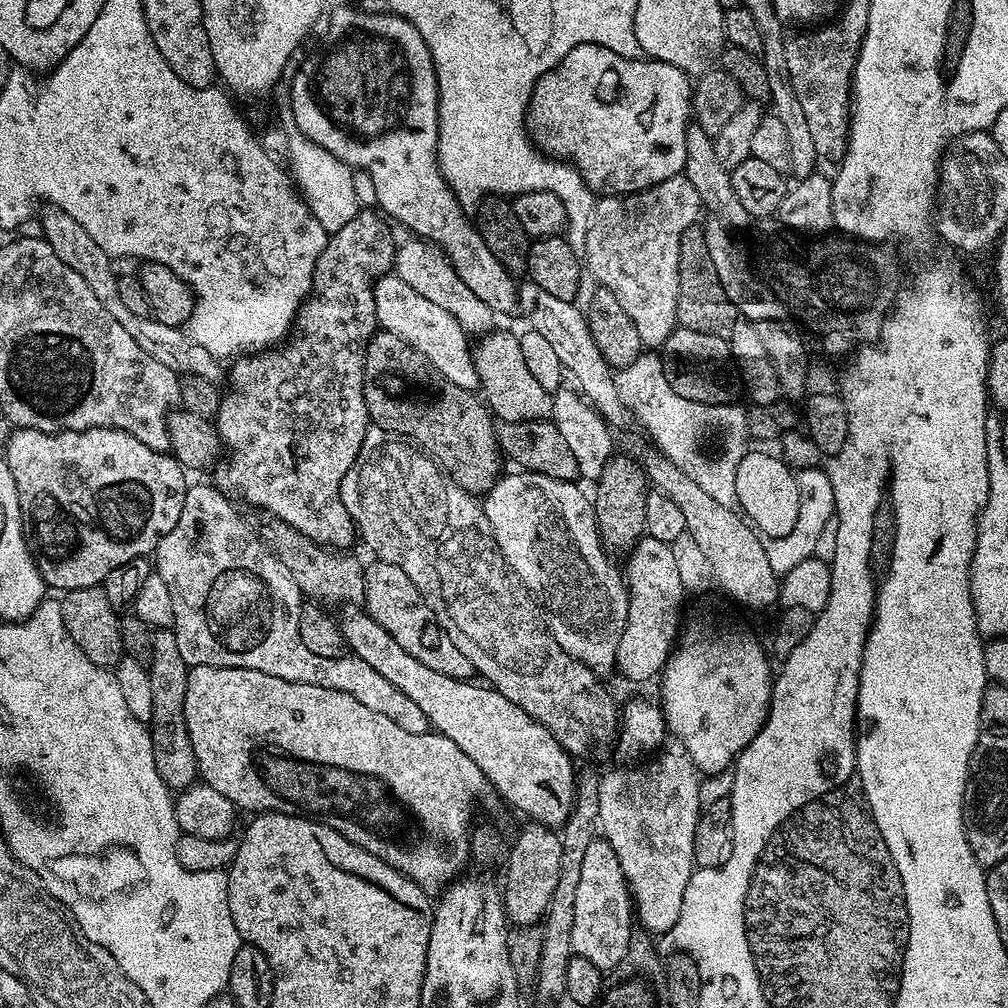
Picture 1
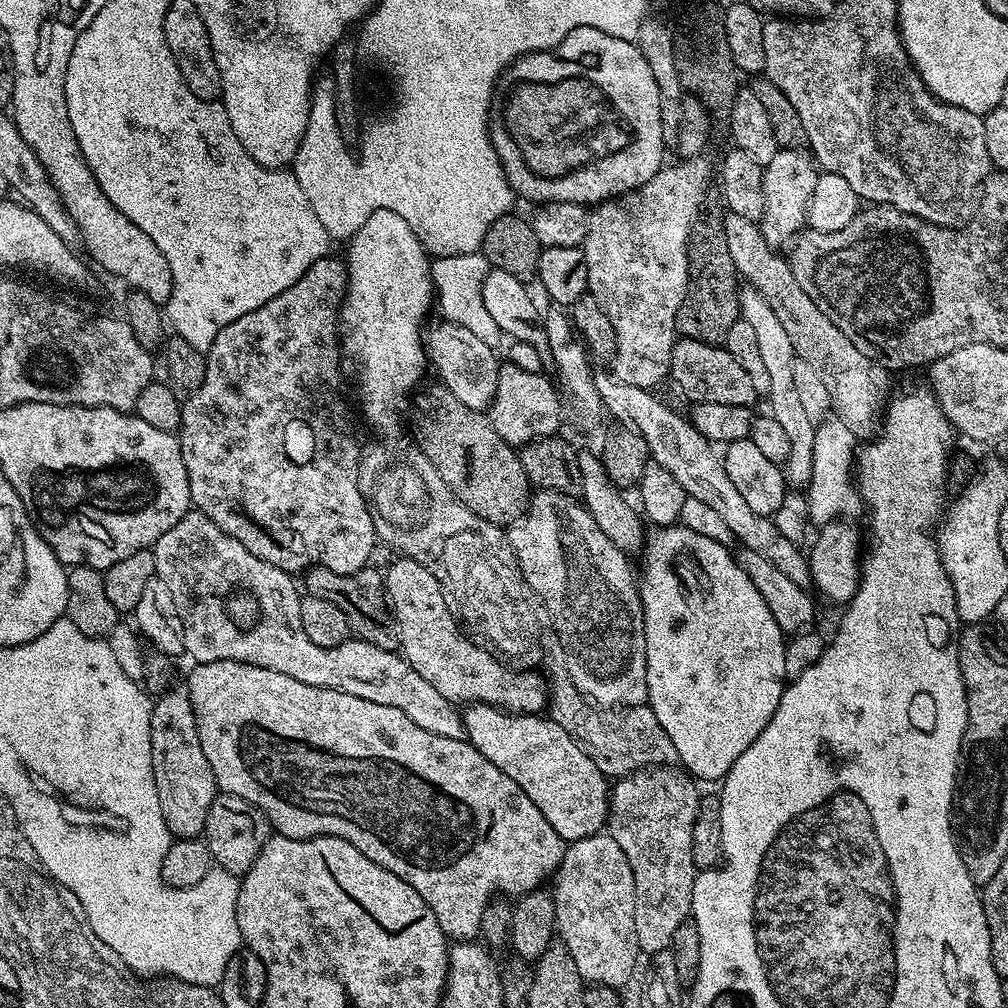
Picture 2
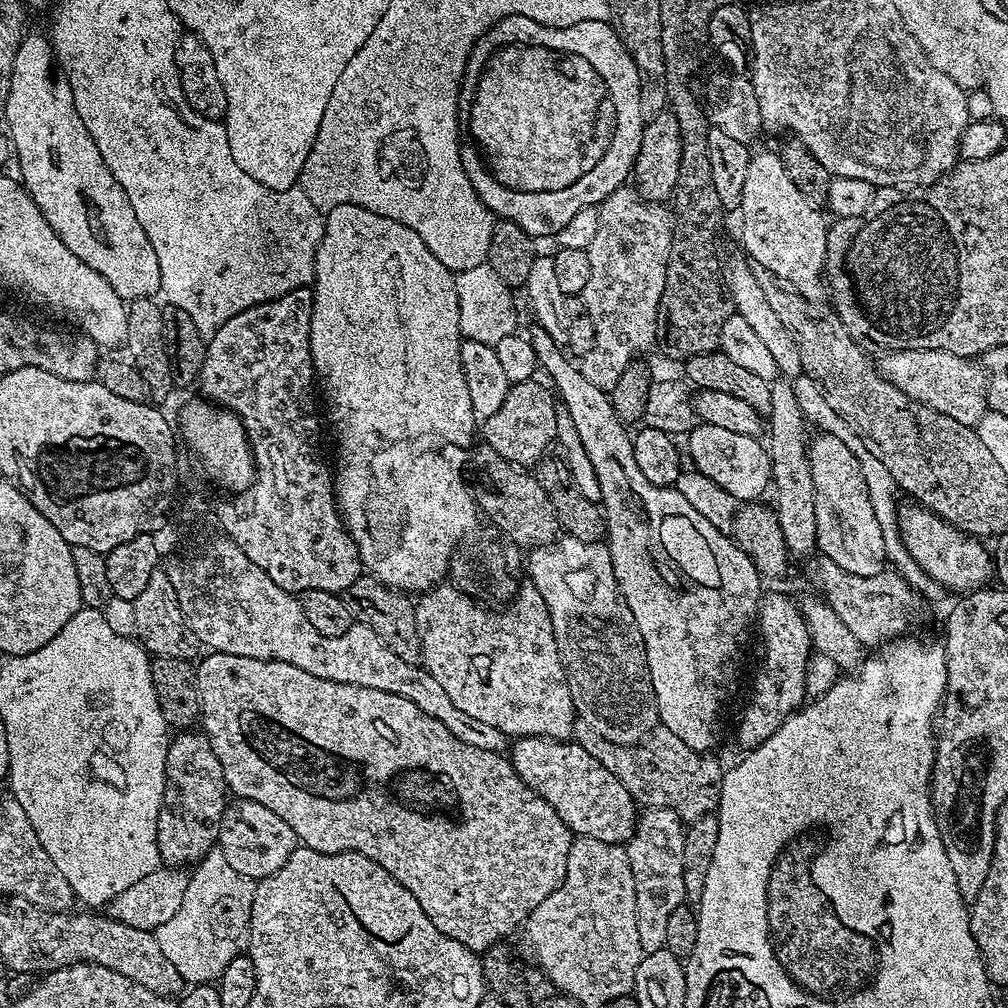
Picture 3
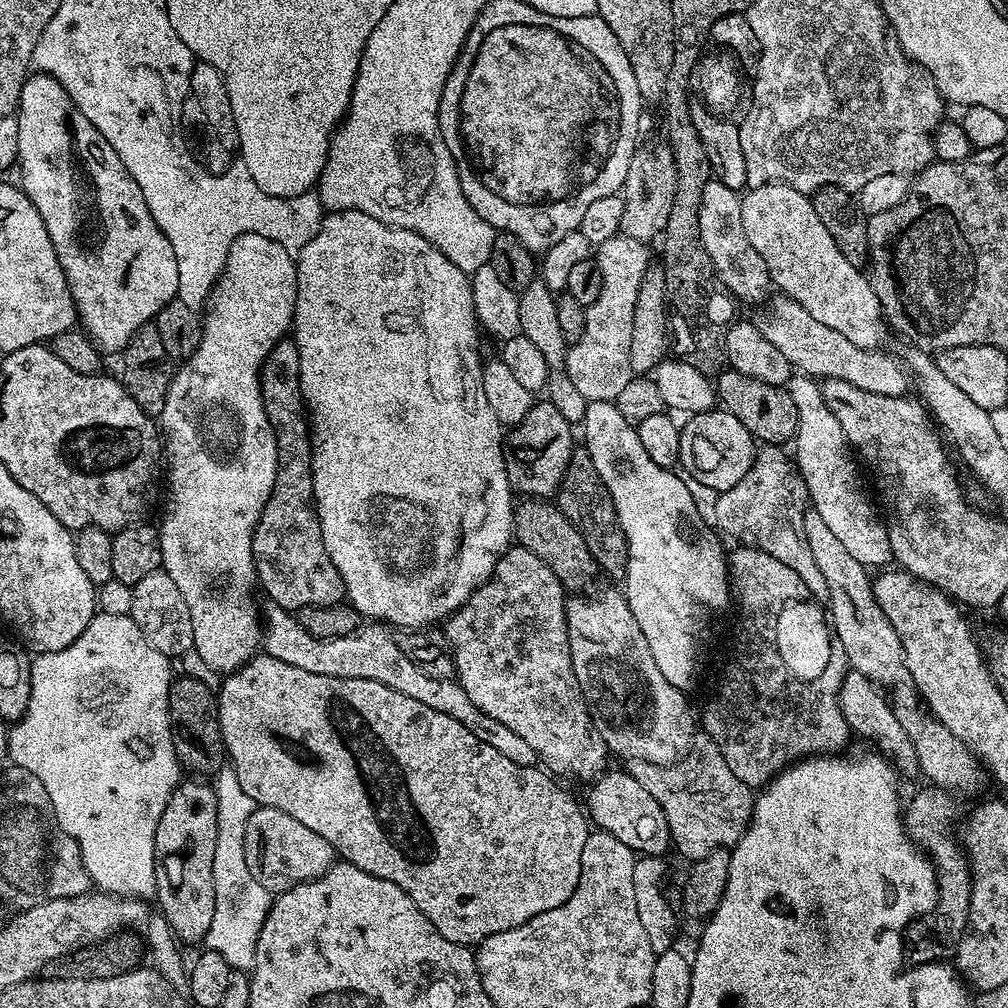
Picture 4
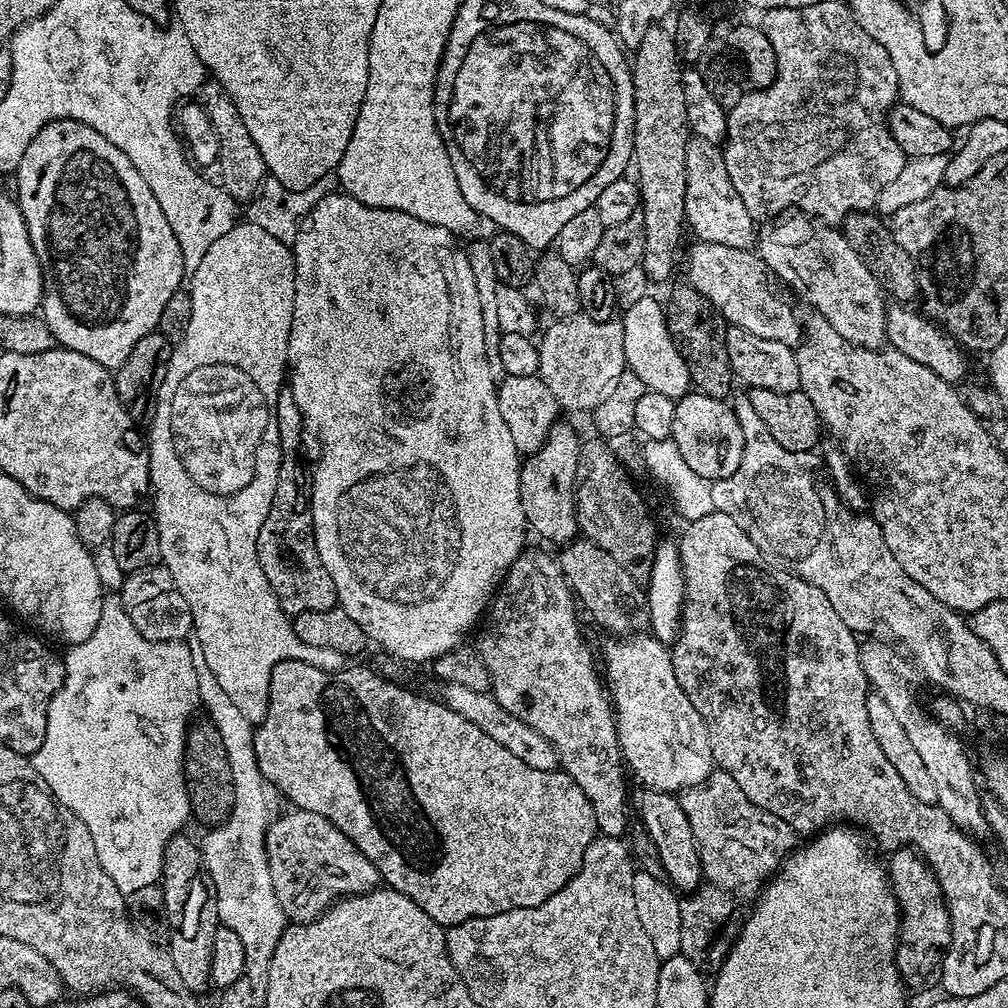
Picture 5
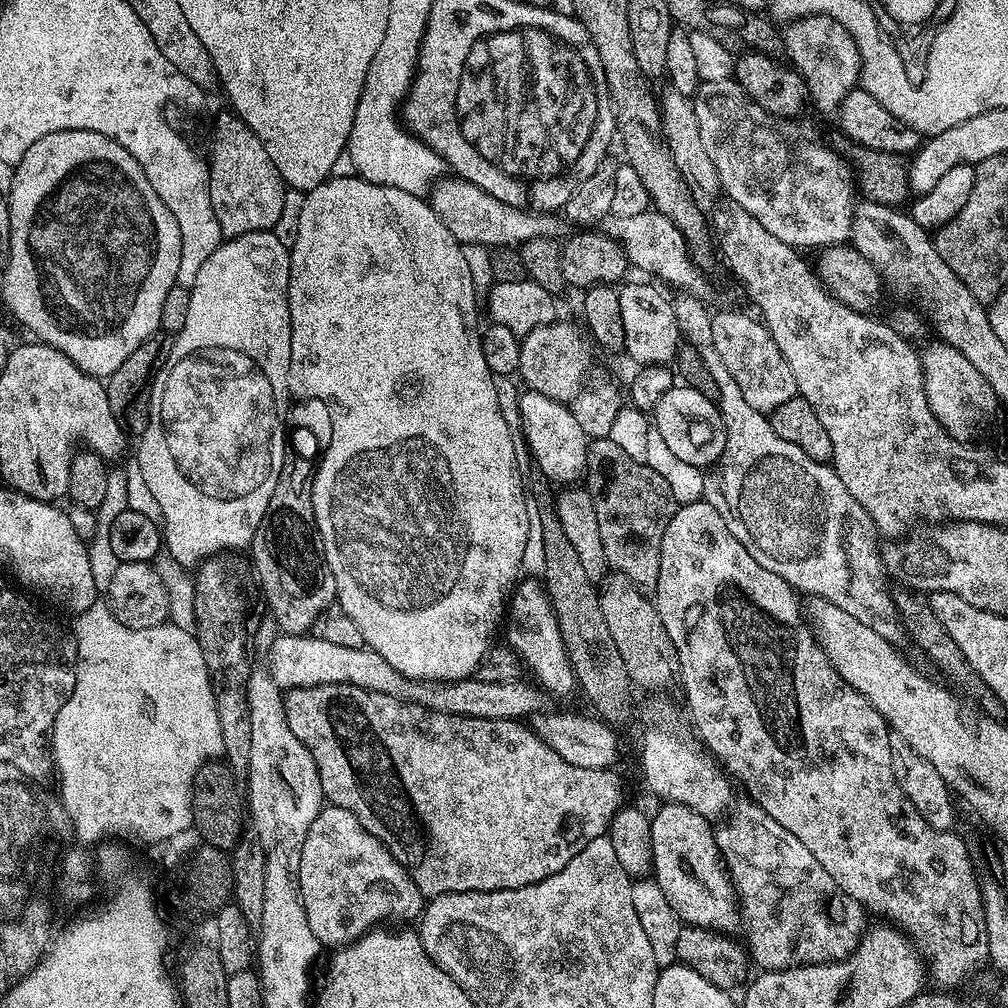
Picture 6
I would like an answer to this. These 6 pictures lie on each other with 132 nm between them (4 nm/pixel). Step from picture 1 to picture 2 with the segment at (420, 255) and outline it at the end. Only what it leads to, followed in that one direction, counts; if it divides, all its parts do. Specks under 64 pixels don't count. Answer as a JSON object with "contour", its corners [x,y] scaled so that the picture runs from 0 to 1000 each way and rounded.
{"contour":[[[479,249],[466,252],[452,252],[450,254],[435,254],[428,259],[429,285],[431,298],[435,303],[441,318],[445,321],[462,323],[466,331],[471,331],[477,339],[489,343],[495,342],[498,330],[494,319],[482,309],[482,300],[478,300],[478,280],[486,269],[486,263]]]}

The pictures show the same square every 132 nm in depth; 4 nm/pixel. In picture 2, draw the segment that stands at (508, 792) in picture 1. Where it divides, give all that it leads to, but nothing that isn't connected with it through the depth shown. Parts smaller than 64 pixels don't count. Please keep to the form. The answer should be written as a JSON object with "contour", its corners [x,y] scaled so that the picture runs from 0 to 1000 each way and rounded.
{"contour":[[[465,698],[459,703],[460,728],[498,768],[518,780],[522,792],[538,804],[542,815],[562,835],[590,829],[603,815],[605,774],[554,716],[536,708],[509,708],[487,698]]]}

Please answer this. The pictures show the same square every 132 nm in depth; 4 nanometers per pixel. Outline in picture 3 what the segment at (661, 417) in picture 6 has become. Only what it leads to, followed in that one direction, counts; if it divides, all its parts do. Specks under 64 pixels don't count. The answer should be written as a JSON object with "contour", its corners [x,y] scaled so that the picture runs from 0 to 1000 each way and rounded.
{"contour":[[[696,419],[682,430],[681,437],[681,452],[683,456],[687,455],[686,463],[704,474],[705,478],[710,478],[732,498],[753,497],[757,493],[754,491],[763,487],[766,479],[766,454],[761,443],[751,434],[741,434],[720,427],[719,424]]]}

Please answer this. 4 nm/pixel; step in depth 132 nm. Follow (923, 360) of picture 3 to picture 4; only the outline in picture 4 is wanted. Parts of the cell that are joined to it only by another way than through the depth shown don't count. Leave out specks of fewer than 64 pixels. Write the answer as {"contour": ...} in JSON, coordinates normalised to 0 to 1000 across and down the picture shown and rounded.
{"contour":[[[772,292],[767,298],[760,316],[753,320],[753,326],[758,335],[762,335],[772,347],[779,352],[780,357],[786,361],[787,366],[807,375],[829,376],[843,379],[852,386],[861,390],[879,391],[880,393],[894,393],[900,390],[902,372],[896,360],[889,354],[879,351],[880,348],[848,343],[847,339],[840,338],[831,327],[824,327],[823,323],[813,320],[805,314],[804,310],[786,295]]]}

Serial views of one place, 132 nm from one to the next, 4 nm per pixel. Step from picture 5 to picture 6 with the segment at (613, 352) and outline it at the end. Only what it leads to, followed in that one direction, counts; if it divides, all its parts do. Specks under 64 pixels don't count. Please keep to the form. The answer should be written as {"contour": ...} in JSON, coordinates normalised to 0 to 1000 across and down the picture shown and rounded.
{"contour":[[[559,315],[542,323],[534,323],[534,327],[526,327],[526,331],[522,331],[516,338],[518,355],[516,356],[515,376],[520,376],[524,380],[521,382],[527,388],[542,391],[542,395],[550,395],[556,401],[566,402],[567,397],[573,395],[584,369],[588,368],[587,345],[589,346],[588,338],[581,332],[580,326],[570,325],[569,322],[563,321]]]}

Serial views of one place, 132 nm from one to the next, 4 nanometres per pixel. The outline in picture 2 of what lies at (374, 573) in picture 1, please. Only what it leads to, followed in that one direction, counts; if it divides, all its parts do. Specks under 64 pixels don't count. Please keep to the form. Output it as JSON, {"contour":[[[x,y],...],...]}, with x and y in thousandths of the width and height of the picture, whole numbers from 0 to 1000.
{"contour":[[[393,554],[381,567],[381,586],[393,621],[396,646],[438,692],[453,700],[487,698],[509,708],[536,708],[543,703],[546,687],[531,666],[505,661],[479,638],[456,628],[457,620],[440,591],[437,574],[421,560]]]}

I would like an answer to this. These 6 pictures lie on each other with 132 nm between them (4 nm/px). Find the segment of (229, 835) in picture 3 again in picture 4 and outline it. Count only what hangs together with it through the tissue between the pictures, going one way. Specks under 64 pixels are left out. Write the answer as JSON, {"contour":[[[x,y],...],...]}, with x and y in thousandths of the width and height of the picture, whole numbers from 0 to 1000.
{"contour":[[[256,800],[248,808],[248,815],[244,815],[244,859],[248,859],[248,867],[260,875],[265,885],[277,887],[305,873],[313,873],[325,864],[331,856],[331,846],[323,831],[312,827],[312,823],[300,819],[288,808],[280,808],[280,804],[265,800]]]}

